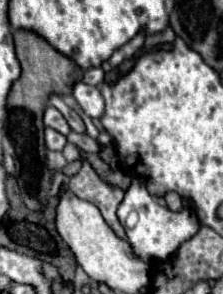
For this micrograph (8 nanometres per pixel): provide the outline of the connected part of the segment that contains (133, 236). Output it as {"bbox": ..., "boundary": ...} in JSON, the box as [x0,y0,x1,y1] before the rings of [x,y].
{"bbox":[117,179,199,265],"boundary":[[[133,179],[131,187],[125,193],[123,203],[119,205],[117,211],[125,233],[127,233],[127,241],[133,247],[133,253],[145,261],[147,265],[153,265],[155,261],[167,261],[181,243],[185,243],[187,239],[191,239],[197,231],[199,231],[199,221],[195,219],[195,213],[191,215],[191,209],[183,209],[181,213],[173,213],[167,207],[161,207],[157,203],[157,199],[153,199],[143,183],[143,179]]]}

